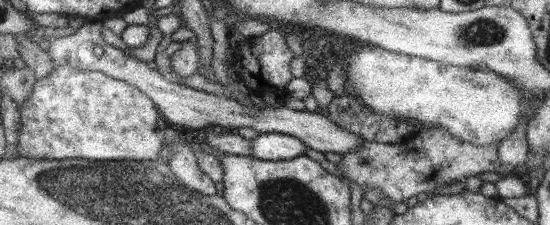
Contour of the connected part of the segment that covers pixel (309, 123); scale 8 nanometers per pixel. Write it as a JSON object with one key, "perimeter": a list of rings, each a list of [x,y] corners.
{"perimeter":[[[87,20],[72,35],[64,37],[53,37],[49,35],[49,29],[45,32],[44,40],[49,42],[48,53],[57,66],[75,65],[81,70],[94,70],[107,73],[117,80],[124,80],[127,84],[133,85],[141,92],[146,93],[154,104],[158,106],[159,112],[163,113],[166,121],[177,126],[184,126],[189,129],[206,129],[207,127],[220,126],[226,129],[248,129],[251,128],[257,133],[281,133],[298,137],[306,148],[315,152],[334,152],[343,154],[351,149],[356,149],[360,140],[363,139],[348,130],[331,123],[320,111],[309,112],[306,110],[291,110],[285,106],[259,108],[254,106],[247,108],[232,98],[223,95],[213,95],[169,82],[154,68],[145,62],[127,57],[121,49],[106,44],[101,35],[103,21]]]}

